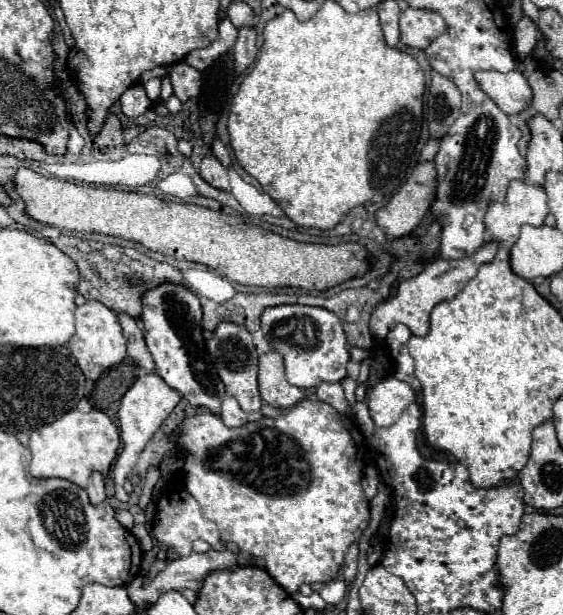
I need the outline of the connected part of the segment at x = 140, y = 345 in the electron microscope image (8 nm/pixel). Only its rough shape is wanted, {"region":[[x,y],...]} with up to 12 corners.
{"region":[[117,313],[127,337],[127,355],[137,365],[153,371],[153,357],[135,319]]}

